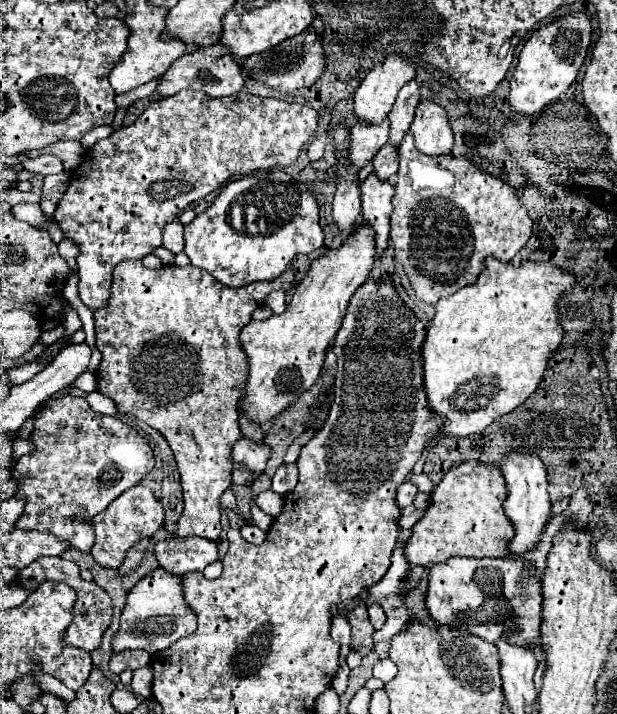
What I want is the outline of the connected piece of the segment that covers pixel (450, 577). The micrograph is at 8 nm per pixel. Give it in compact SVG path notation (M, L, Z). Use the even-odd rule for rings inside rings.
M579 489L570 500L567 508L558 515L551 515L545 531L541 535L541 543L527 553L527 559L465 559L455 557L447 563L439 563L429 571L429 593L427 593L427 609L437 625L453 625L467 627L473 635L479 635L487 641L507 639L511 645L529 645L541 647L541 579L546 567L547 553L551 548L551 539L555 531L561 527L563 519L573 517L574 524L581 528L586 524L593 509L593 501L586 489ZM525 563L535 567L533 575L525 577Z

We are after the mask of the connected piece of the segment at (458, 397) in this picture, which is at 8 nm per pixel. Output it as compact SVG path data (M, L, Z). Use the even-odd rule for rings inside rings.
M487 257L485 259L485 269L483 273L477 277L477 281L473 285L467 285L463 289L459 289L455 295L451 297L445 297L437 303L437 313L433 317L433 325L427 327L427 339L423 343L423 361L425 361L425 391L427 391L427 397L429 397L429 403L433 407L433 411L441 417L445 417L445 425L441 429L441 433L435 437L435 441L431 441L431 445L423 451L423 455L427 455L427 451L441 439L443 433L451 433L451 435L457 435L457 437L465 437L465 435L473 435L473 433L483 433L483 429L487 425L491 425L497 417L513 411L517 405L521 405L539 385L541 381L541 375L547 367L547 361L549 357L559 349L561 341L563 341L563 335L565 335L565 329L561 327L561 321L559 321L559 299L561 295L569 293L575 285L575 277L571 273L567 273L565 269L559 269L551 263L541 263L541 261L525 261L521 265L513 265L513 263L503 263L495 257Z

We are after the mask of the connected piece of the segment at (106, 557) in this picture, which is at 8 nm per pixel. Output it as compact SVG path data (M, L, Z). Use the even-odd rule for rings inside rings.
M135 485L123 495L119 495L113 503L109 503L109 507L97 513L89 523L95 531L95 545L91 547L91 555L95 563L105 569L119 569L127 557L127 551L133 545L137 545L141 539L153 537L163 527L165 511L149 487Z

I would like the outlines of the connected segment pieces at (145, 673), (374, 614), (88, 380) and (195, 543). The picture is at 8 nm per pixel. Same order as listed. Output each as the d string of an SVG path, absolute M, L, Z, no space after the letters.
M150 666L140 668L133 672L133 677L130 683L132 691L144 698L152 696L152 680L153 671Z
M371 605L371 607L369 607L369 619L371 619L371 623L373 623L375 629L381 629L383 623L385 623L385 613L383 613L383 609L381 609L379 605Z
M85 371L83 375L79 375L79 377L75 379L75 387L77 387L77 389L83 389L85 393L93 393L93 391L97 389L97 379L95 379L95 375L91 375L89 371Z
M169 537L155 545L155 555L161 567L173 575L185 575L189 571L203 571L207 565L219 561L217 543L203 537Z

